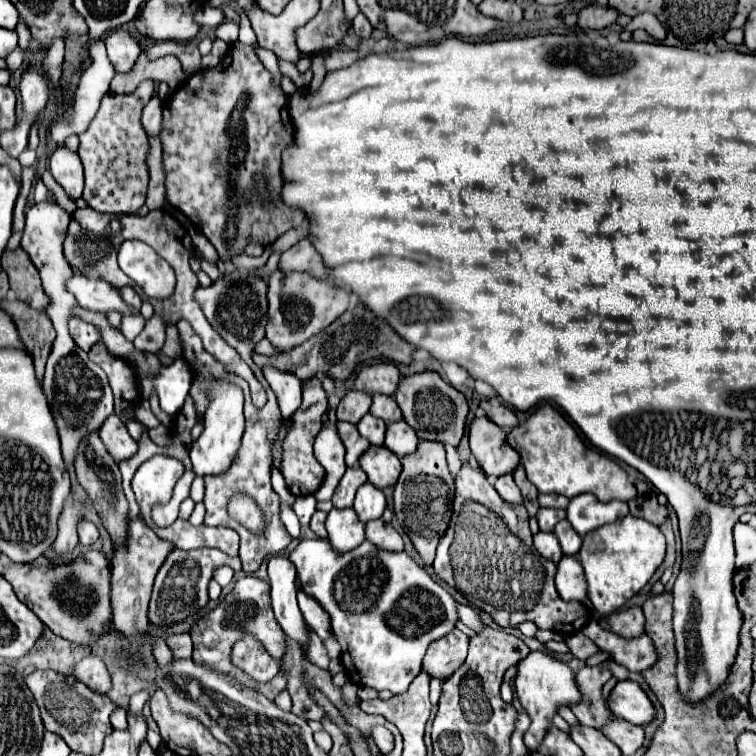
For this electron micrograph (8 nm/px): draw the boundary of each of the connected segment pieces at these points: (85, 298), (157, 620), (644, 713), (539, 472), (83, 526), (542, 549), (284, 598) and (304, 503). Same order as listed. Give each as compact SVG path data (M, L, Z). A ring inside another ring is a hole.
M74 275L66 287L78 299L82 309L100 313L118 311L120 315L138 315L138 311L120 297L120 291L106 281L94 281Z
M194 549L194 551L172 551L164 565L160 567L154 591L148 607L148 621L156 627L168 627L186 621L196 611L204 609L208 605L208 583L214 575L214 571L222 565L230 565L234 569L240 569L238 557L228 557L226 553L218 549Z
M630 679L616 683L616 687L610 691L608 707L616 717L630 721L632 725L646 725L654 717L654 707L648 695Z
M552 405L538 407L536 413L526 423L510 429L510 433L506 433L506 439L510 447L514 447L520 453L520 463L524 465L528 479L536 485L540 493L558 493L566 497L592 493L604 503L612 499L628 501L636 495L636 487L628 481L626 471L606 453L586 445L574 431L574 427ZM546 413L548 413L548 441L544 437L542 423Z
M80 521L78 523L78 537L80 537L80 543L82 545L92 545L96 539L98 539L98 529L94 523L90 521Z
M538 531L538 533L534 535L534 547L536 547L536 551L538 551L542 557L546 557L546 559L550 559L550 561L554 561L554 563L558 563L558 561L562 559L562 549L560 549L558 539L554 537L552 531L550 531L550 533Z
M270 557L268 559L268 579L272 587L272 609L276 621L284 629L288 637L298 641L300 645L306 643L306 623L300 613L296 601L296 573L294 565L288 557Z
M313 495L297 497L293 505L293 510L297 514L301 525L309 525L314 512L316 511L317 501Z

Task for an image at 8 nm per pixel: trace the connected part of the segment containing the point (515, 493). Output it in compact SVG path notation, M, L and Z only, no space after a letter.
M502 475L494 481L494 487L496 491L500 493L500 497L508 503L522 503L522 495L520 495L520 489L516 487L512 475Z

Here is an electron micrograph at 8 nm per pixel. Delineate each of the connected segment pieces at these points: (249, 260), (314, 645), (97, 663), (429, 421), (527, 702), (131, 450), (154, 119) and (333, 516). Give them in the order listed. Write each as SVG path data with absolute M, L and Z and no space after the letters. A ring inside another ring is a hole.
M272 243L267 245L260 257L250 257L246 254L237 254L230 258L237 268L258 269L263 267L272 253Z
M314 631L308 633L308 643L304 645L304 651L306 651L306 657L308 657L314 665L318 665L320 669L328 669L328 663L330 663L328 651L326 651L322 639L320 639Z
M86 657L82 659L74 669L74 679L82 681L96 693L108 693L110 691L110 677L106 663L100 657Z
M424 371L424 373L414 373L408 377L402 377L398 383L398 389L394 393L394 399L398 407L402 409L402 415L406 423L414 427L420 439L428 441L438 441L438 443L448 443L448 445L458 445L462 435L464 435L464 425L466 425L466 415L468 415L468 403L466 397L456 391L452 385L448 385L438 373L434 371Z
M530 651L520 663L518 663L518 673L514 679L516 685L516 695L522 703L522 707L528 711L532 725L530 729L524 733L524 743L530 751L538 749L538 745L542 743L548 727L550 727L550 719L554 717L558 705L570 705L570 703L578 703L580 701L580 691L576 687L574 681L574 673L570 671L570 667L562 661L558 661L556 657L542 653L542 651Z
M110 415L102 427L100 427L100 439L102 443L106 445L108 453L116 459L116 461L122 461L122 459L128 459L136 453L138 445L136 441L128 435L126 431L126 425L120 421L118 415Z
M156 95L142 109L142 127L148 137L160 137L162 133L162 99Z
M352 507L348 509L332 509L326 519L328 541L340 553L348 549L356 549L364 539L364 523L358 519Z

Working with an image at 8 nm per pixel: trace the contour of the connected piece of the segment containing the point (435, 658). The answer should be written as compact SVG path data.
M452 629L446 637L430 643L430 649L424 657L424 671L430 677L448 679L466 659L468 653L468 635L458 629Z

